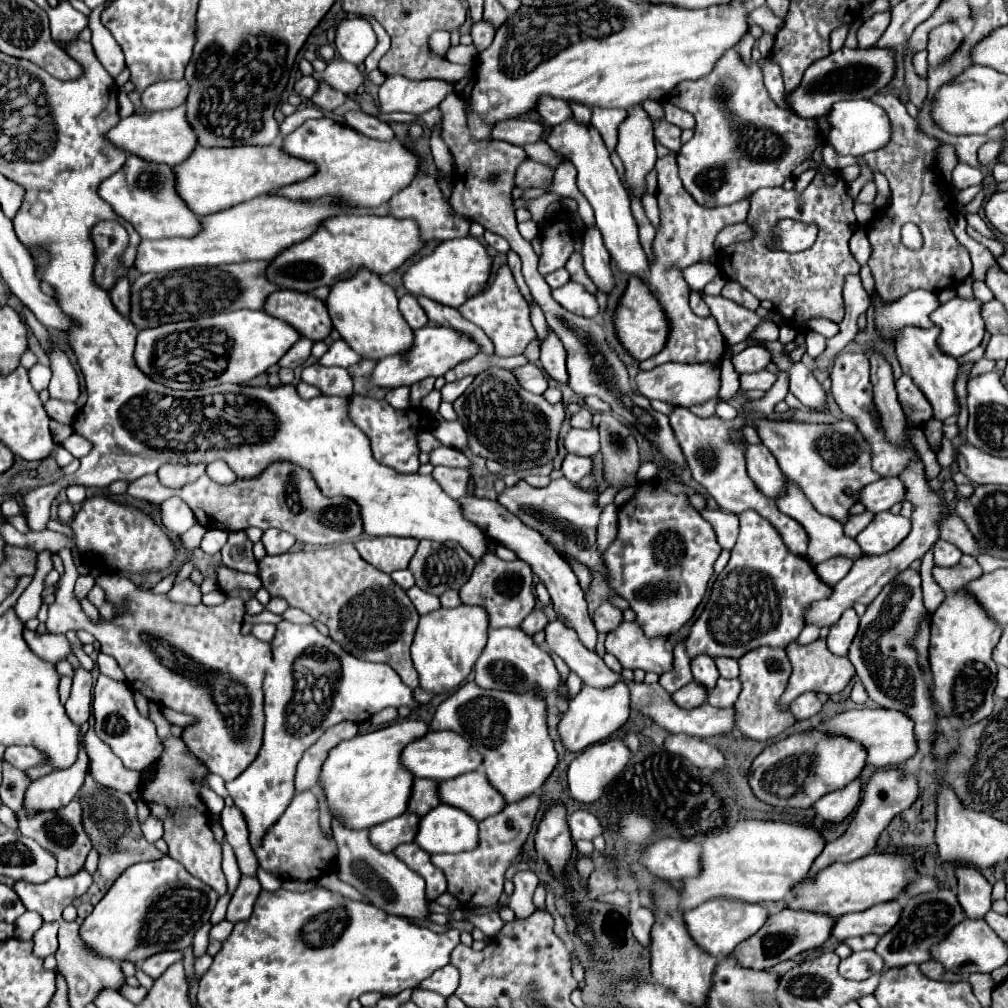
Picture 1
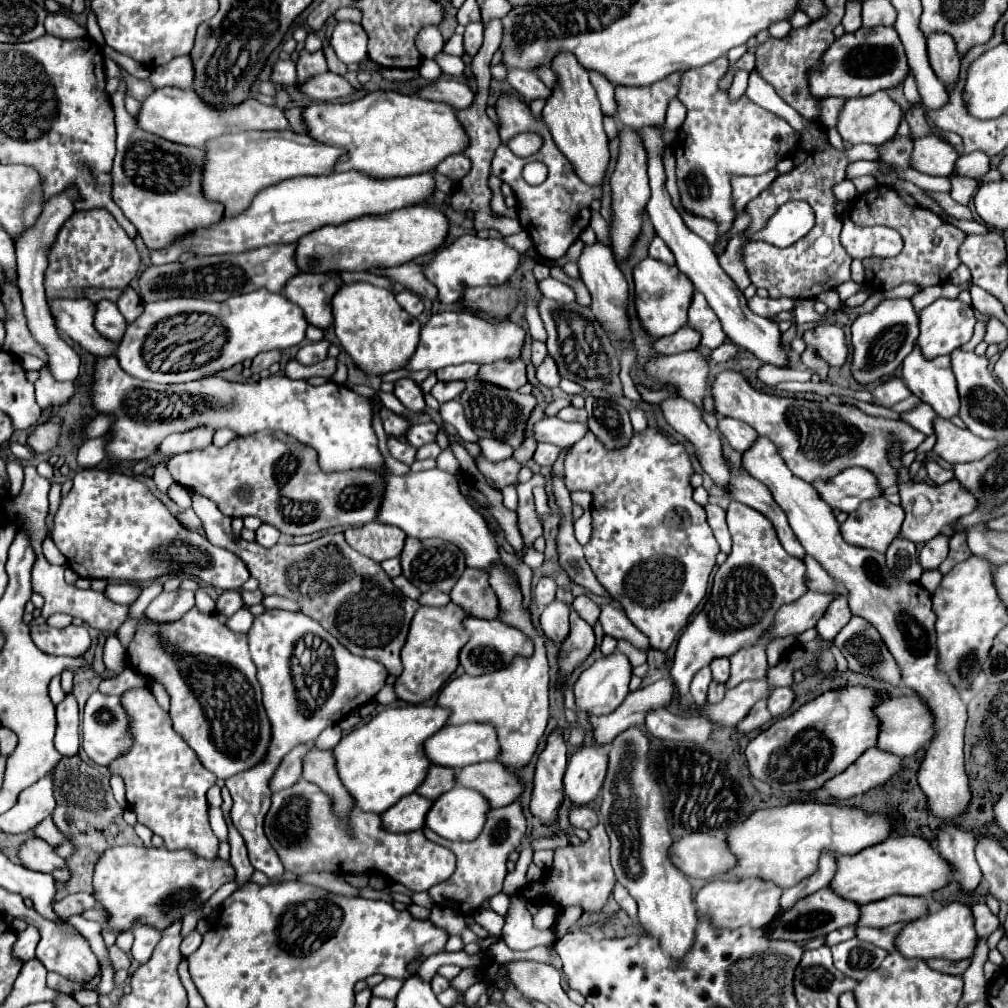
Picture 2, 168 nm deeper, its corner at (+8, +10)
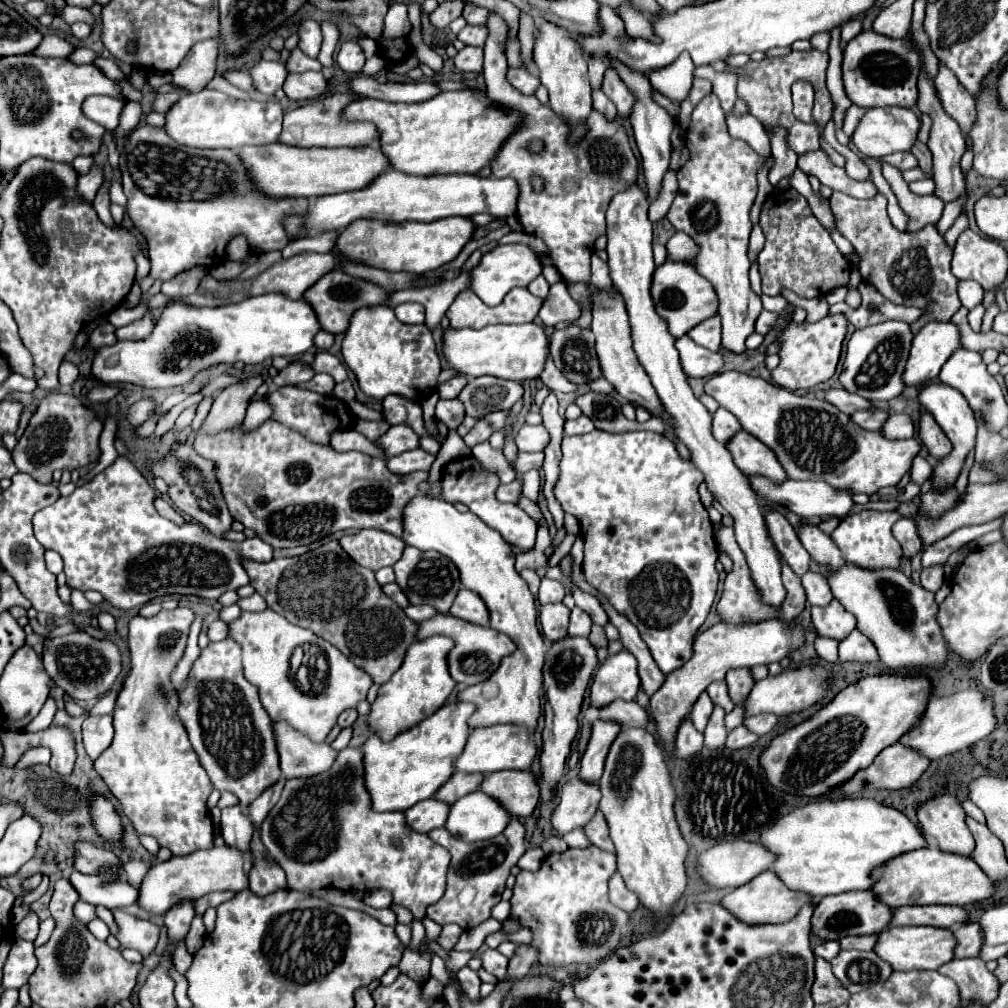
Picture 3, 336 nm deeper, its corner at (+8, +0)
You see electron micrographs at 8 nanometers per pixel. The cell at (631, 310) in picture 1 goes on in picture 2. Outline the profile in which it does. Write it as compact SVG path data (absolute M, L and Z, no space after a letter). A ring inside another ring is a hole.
M646 257L634 267L634 303L642 329L650 337L666 337L676 333L686 323L688 301L694 293L694 285L678 269Z

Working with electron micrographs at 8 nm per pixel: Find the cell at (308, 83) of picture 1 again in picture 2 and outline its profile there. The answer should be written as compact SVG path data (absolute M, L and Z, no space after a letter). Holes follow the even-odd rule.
M278 61L278 63L274 65L272 83L294 85L294 83L296 83L296 63L294 63L294 61Z

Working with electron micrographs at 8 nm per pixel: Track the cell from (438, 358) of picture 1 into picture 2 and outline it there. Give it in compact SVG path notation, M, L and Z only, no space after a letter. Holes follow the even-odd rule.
M440 311L440 313L434 313L428 319L428 323L422 327L420 343L404 369L436 371L436 369L442 369L448 365L460 365L466 361L476 361L484 365L496 359L516 359L520 357L522 343L524 343L524 329L516 323L510 323L510 321L490 323L470 313Z

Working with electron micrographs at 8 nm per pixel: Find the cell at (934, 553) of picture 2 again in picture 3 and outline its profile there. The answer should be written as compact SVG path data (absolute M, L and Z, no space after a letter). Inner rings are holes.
M928 567L928 569L922 569L922 575L920 575L920 585L926 589L926 591L932 591L936 593L944 583L944 569L942 567Z

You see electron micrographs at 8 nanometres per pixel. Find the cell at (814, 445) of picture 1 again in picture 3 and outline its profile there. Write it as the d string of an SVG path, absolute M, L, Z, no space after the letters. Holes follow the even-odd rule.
M722 371L706 381L706 393L736 415L740 425L768 445L786 475L792 479L826 481L838 491L874 495L878 489L898 485L920 451L916 439L888 441L878 431L864 431L828 401L794 395L760 377L740 371Z

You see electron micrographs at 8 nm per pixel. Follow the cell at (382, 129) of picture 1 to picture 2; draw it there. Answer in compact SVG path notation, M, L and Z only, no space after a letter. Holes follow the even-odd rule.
M330 71L312 77L312 81L298 85L298 89L308 97L312 97L314 101L326 101L326 103L350 97L354 93L354 87L344 77L334 75Z

